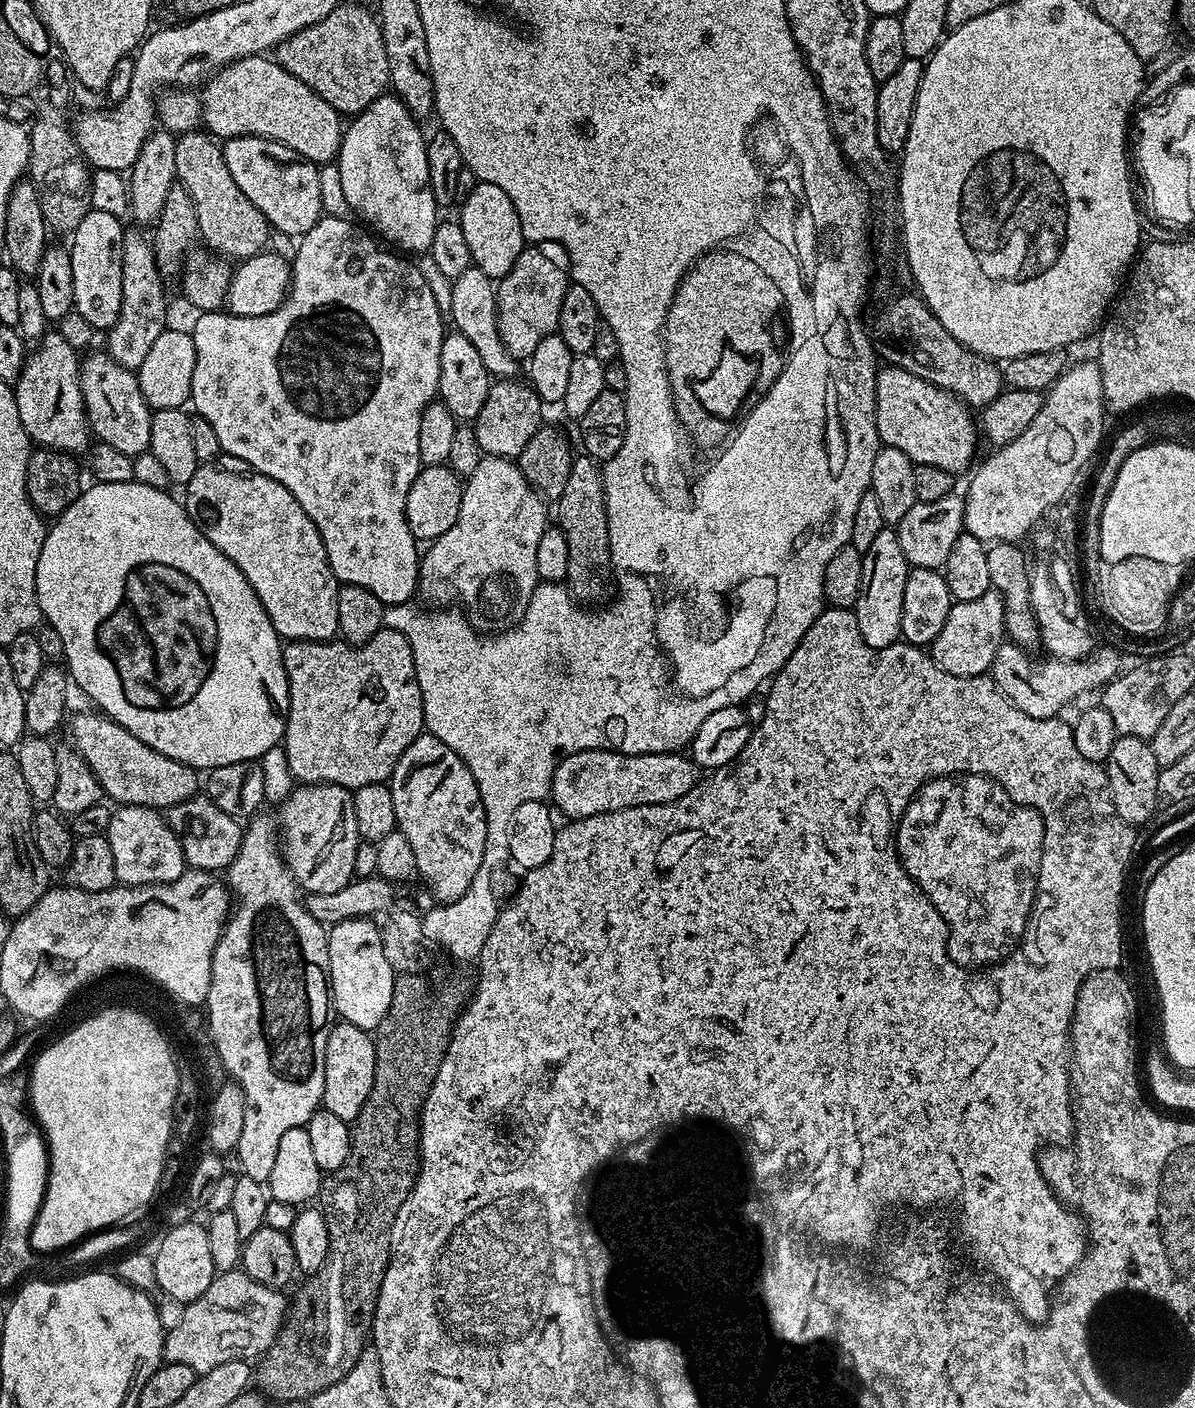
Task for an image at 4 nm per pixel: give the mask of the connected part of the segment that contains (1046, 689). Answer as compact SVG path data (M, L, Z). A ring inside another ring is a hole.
M1005 642L998 646L998 654L994 654L994 662L990 675L998 690L1018 710L1030 714L1030 718L1051 720L1059 717L1060 712L1071 700L1084 696L1087 692L1103 689L1104 685L1115 680L1122 671L1120 656L1112 648L1100 648L1088 653L1083 660L1058 660L1043 658L1031 660L1029 649L1021 648L1019 644Z

